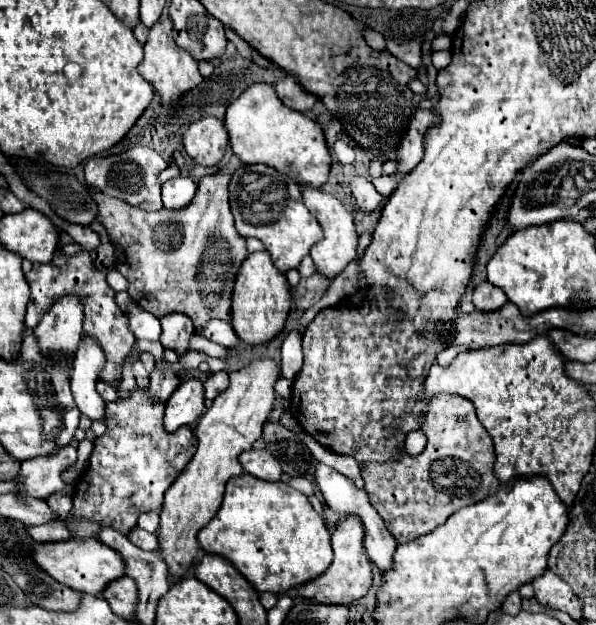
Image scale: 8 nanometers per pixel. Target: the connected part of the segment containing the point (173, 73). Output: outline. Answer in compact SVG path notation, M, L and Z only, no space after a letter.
M162 16L154 28L150 28L148 34L148 42L144 46L144 60L138 66L140 76L152 84L152 88L160 94L160 100L164 106L174 106L180 102L180 98L196 88L204 78L198 72L198 62L182 48L176 46L174 38L172 38L172 22L168 20L168 16Z

